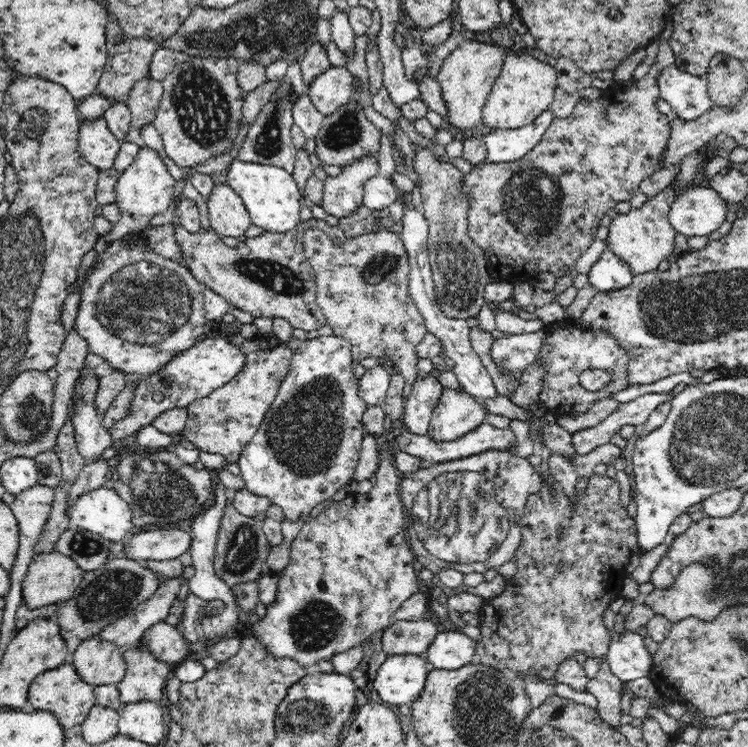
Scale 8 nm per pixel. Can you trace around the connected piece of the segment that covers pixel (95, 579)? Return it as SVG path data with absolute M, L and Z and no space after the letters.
M120 556L103 568L85 572L82 583L74 597L56 603L57 625L64 640L78 637L82 641L102 632L108 624L128 616L142 602L148 601L158 590L158 574L138 561Z

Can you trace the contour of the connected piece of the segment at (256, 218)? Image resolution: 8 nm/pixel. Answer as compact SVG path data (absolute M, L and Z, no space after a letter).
M235 159L227 172L226 183L244 201L253 225L265 232L285 234L301 222L302 193L293 175L286 170Z

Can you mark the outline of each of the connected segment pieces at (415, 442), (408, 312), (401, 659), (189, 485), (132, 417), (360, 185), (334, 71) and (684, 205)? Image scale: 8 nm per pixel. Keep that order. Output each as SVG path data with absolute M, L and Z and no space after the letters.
M488 423L481 424L478 428L467 432L464 436L458 437L456 440L440 441L440 439L434 439L434 437L430 437L430 435L417 435L406 430L398 432L396 439L404 452L423 458L427 465L463 459L492 449L508 450L508 448L512 448L512 446L516 444L512 430L509 428L498 430Z
M310 228L304 232L303 249L316 271L318 305L324 311L333 334L349 340L353 360L358 363L370 356L392 357L408 387L414 384L421 374L417 368L419 358L416 349L418 343L426 338L428 329L422 313L409 295L410 257L404 241L400 239L398 228L380 229L356 238L347 238L342 242L335 242L332 236L320 228Z
M389 655L374 680L374 689L388 704L414 703L421 695L431 666L425 655Z
M172 449L157 453L123 455L113 480L113 488L131 508L134 528L170 528L174 522L184 522L202 514L206 502L214 499L214 480L218 470L196 469L186 464Z
M221 337L202 338L171 359L164 368L144 376L135 386L126 414L109 430L114 441L152 425L160 414L170 408L187 408L195 400L208 396L213 390L230 382L246 362L238 347Z
M366 156L324 181L322 207L329 215L344 218L363 204L365 183L379 174L378 156Z
M331 66L324 74L320 74L316 81L308 88L308 92L314 105L326 117L330 114L339 112L344 106L354 105L359 95L359 84L357 84L356 76L348 70L347 67Z
M700 184L676 198L669 218L679 234L708 236L727 221L728 203L710 185Z

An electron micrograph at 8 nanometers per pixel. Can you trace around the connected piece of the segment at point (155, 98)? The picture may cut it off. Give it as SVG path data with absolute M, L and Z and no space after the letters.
M150 76L134 85L126 102L133 117L130 133L126 136L127 142L138 144L141 136L139 132L142 132L140 126L153 122L163 93L163 82Z

